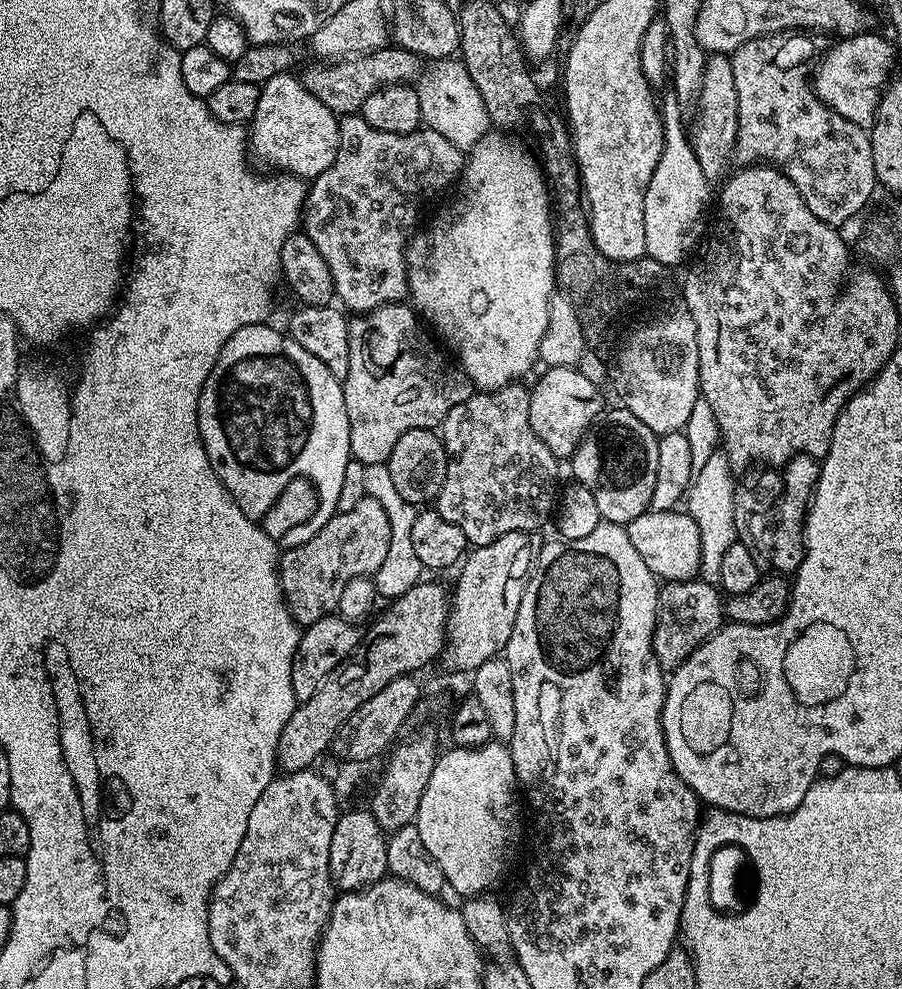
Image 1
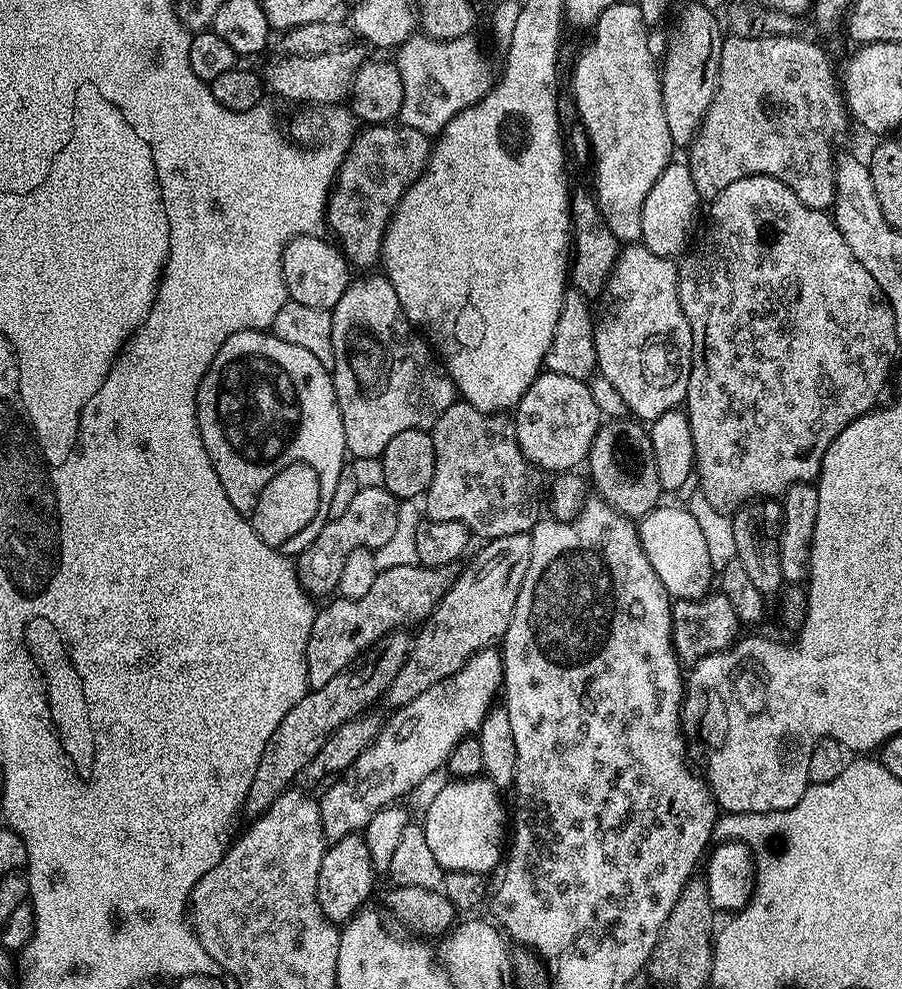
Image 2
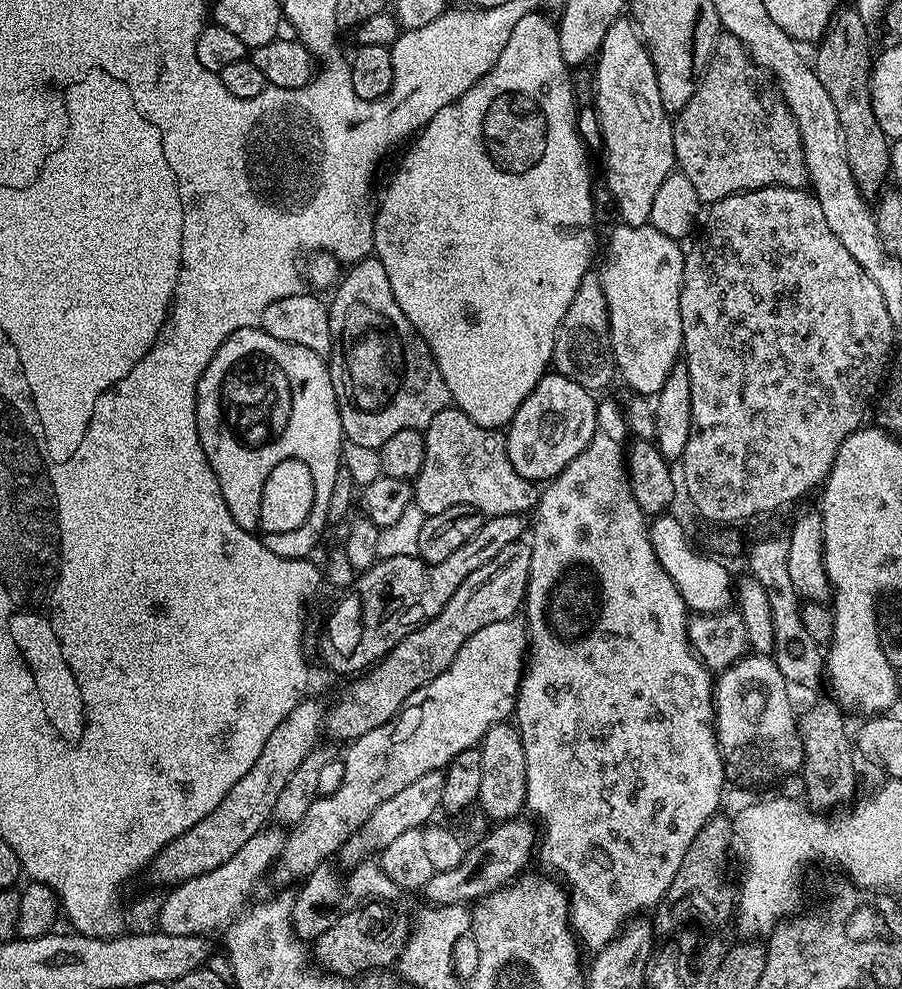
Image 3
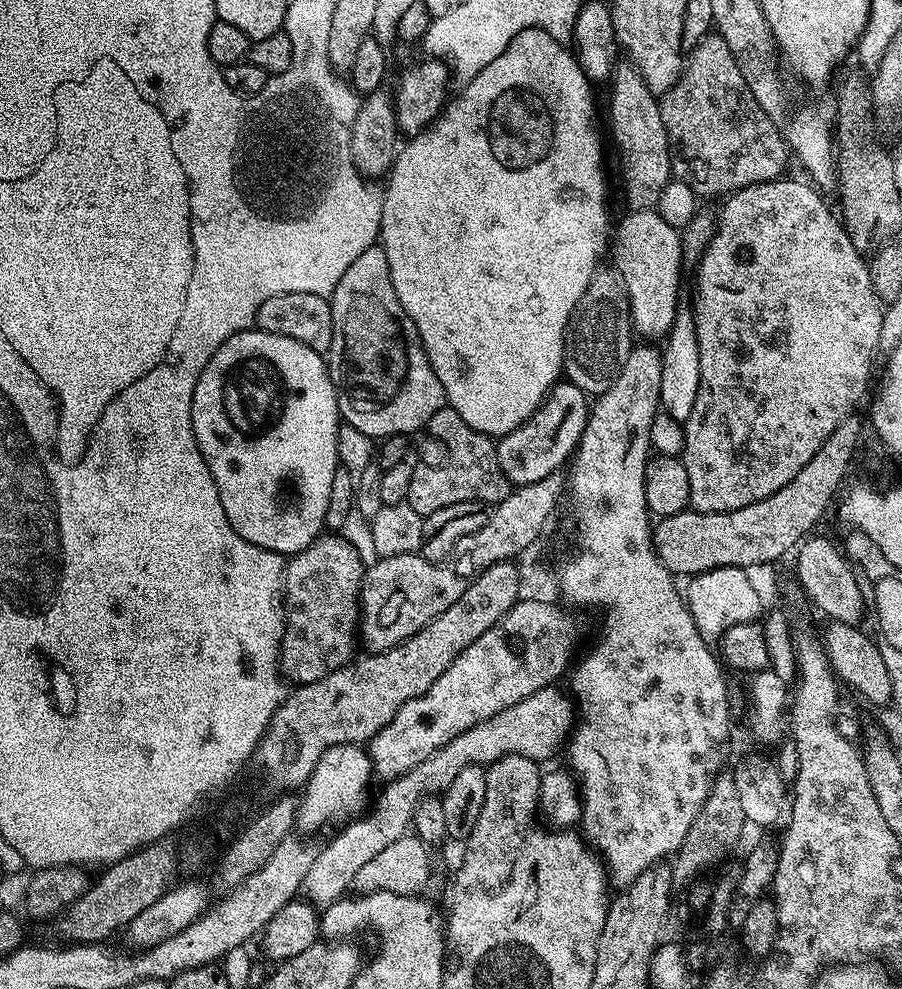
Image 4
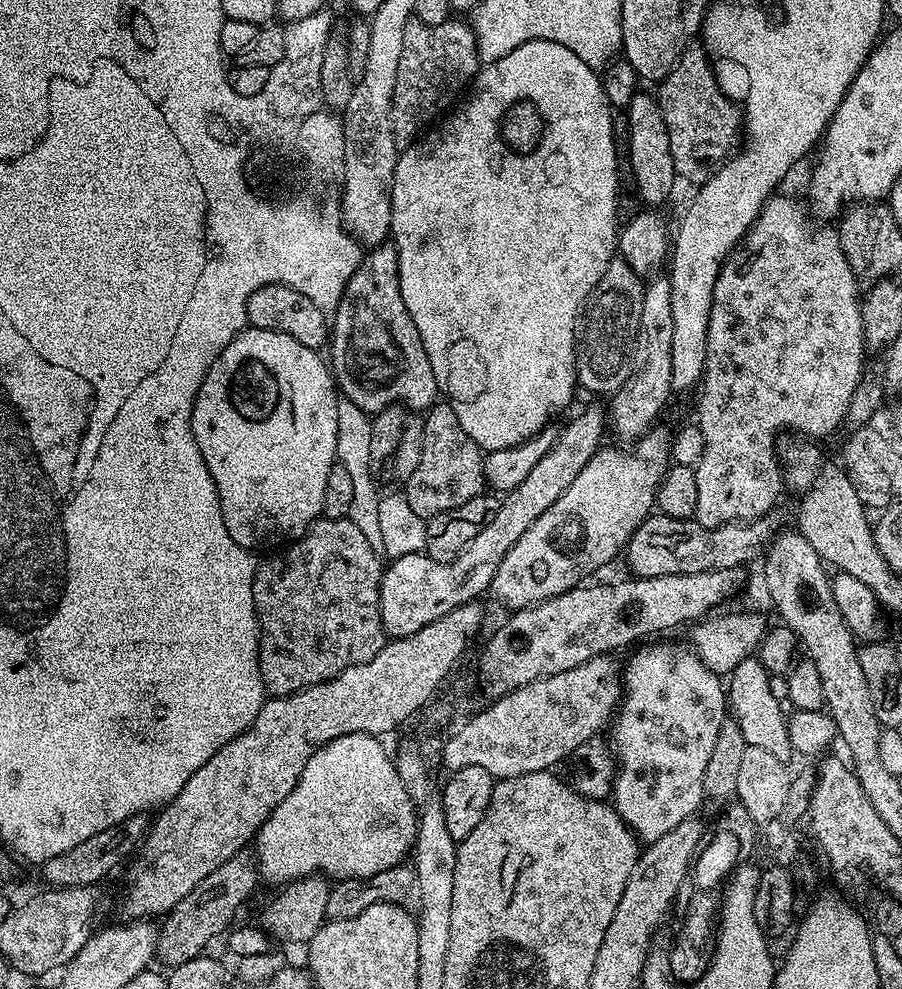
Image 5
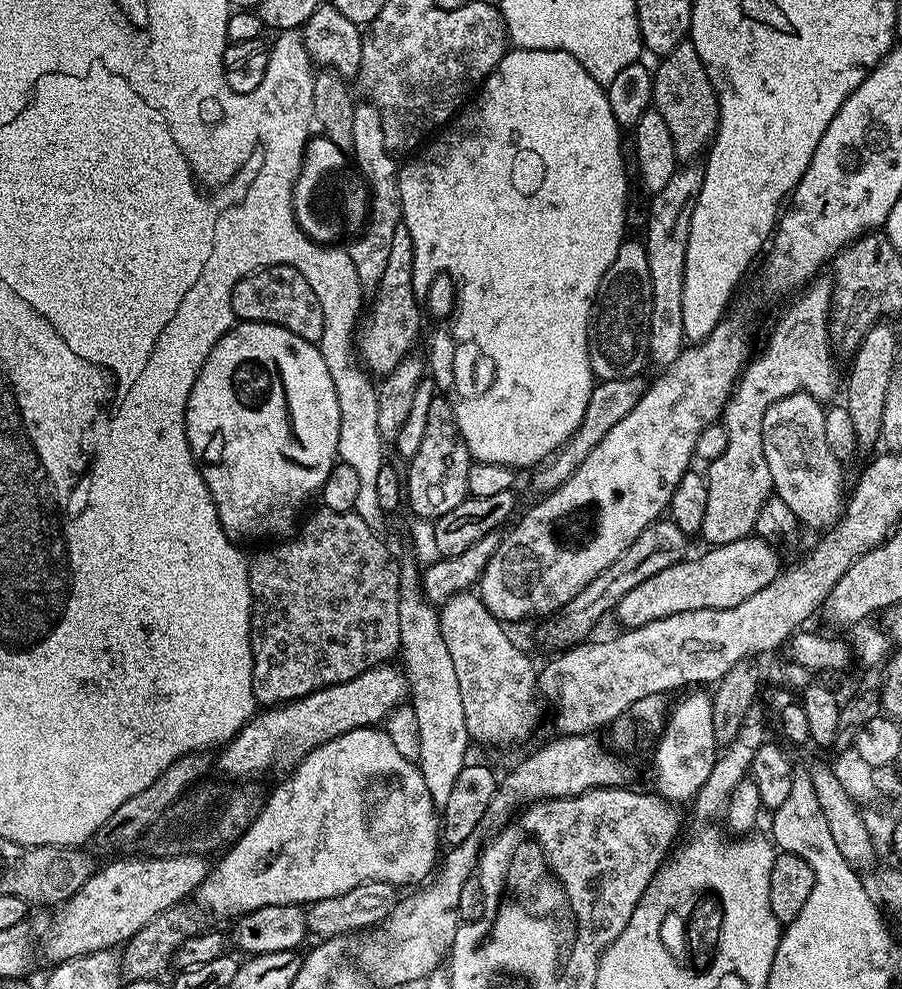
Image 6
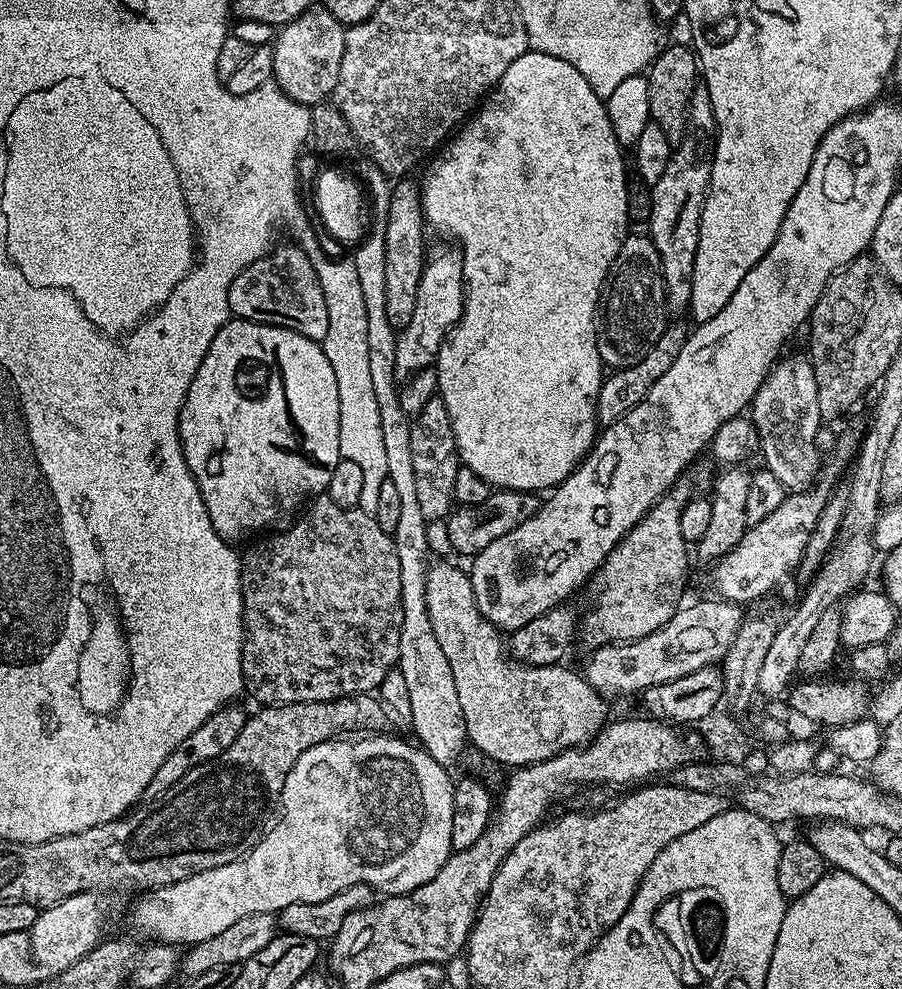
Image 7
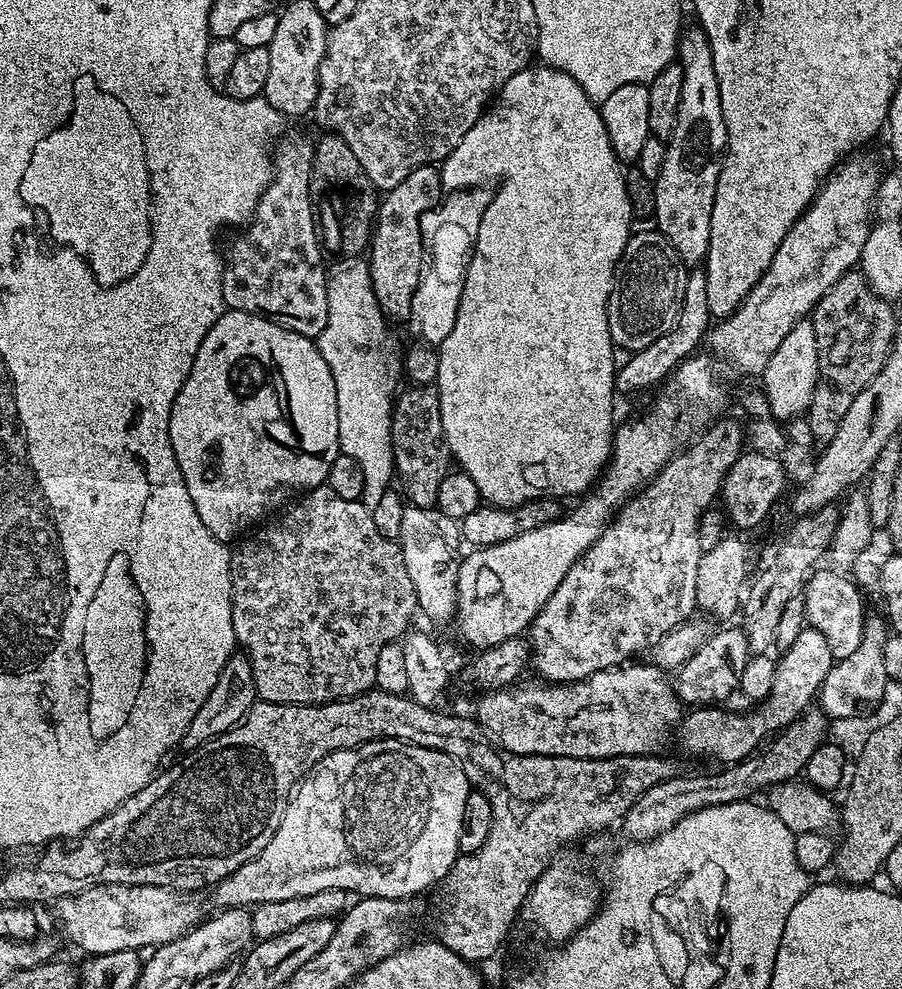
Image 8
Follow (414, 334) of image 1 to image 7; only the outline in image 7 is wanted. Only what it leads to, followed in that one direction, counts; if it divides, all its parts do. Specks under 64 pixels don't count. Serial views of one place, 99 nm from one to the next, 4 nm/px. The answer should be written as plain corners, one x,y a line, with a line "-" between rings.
404,178
392,188
390,210
386,214
386,314
397,330
411,321
418,299
419,280
426,265
424,256
424,201
420,199
419,183

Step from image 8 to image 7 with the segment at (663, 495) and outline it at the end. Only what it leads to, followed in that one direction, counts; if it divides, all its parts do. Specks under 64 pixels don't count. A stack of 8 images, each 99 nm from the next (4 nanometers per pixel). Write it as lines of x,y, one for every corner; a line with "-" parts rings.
688,478
677,480
671,490
626,533
618,546
610,550
598,571
587,581
586,592
592,595
593,608
585,616
583,613
582,640
589,644
589,649
595,650
602,644
646,638
646,634
654,634
654,630
666,626
677,608
681,607
685,599
684,583
688,580
690,552
690,545
682,538
682,510
693,495
694,489

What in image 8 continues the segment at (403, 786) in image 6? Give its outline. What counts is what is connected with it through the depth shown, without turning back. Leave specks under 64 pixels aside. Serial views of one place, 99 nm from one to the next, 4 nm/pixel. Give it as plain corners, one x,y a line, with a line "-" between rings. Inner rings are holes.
372,740
369,744
359,744
356,748
343,748
322,758
308,772
307,776
296,785
292,799
282,814
282,822
278,830
274,830
274,838
266,842
266,846
250,862
238,866
230,875
215,885
216,900
221,909
251,909
266,902
280,902
282,898
302,898
306,894
318,894
318,890
342,890
363,898
386,898
387,900
406,900
416,898
419,892
435,889
441,880
454,866
457,856
461,855
458,846
458,834
462,834
462,810
466,810
466,798
470,785
462,770
460,761
450,754
442,754
433,748
423,748
417,744
407,744
401,740
-
92,884
78,894
55,901
54,908
65,938
93,958
99,958
128,949
151,950
182,938
201,919
196,899
187,892
149,884

